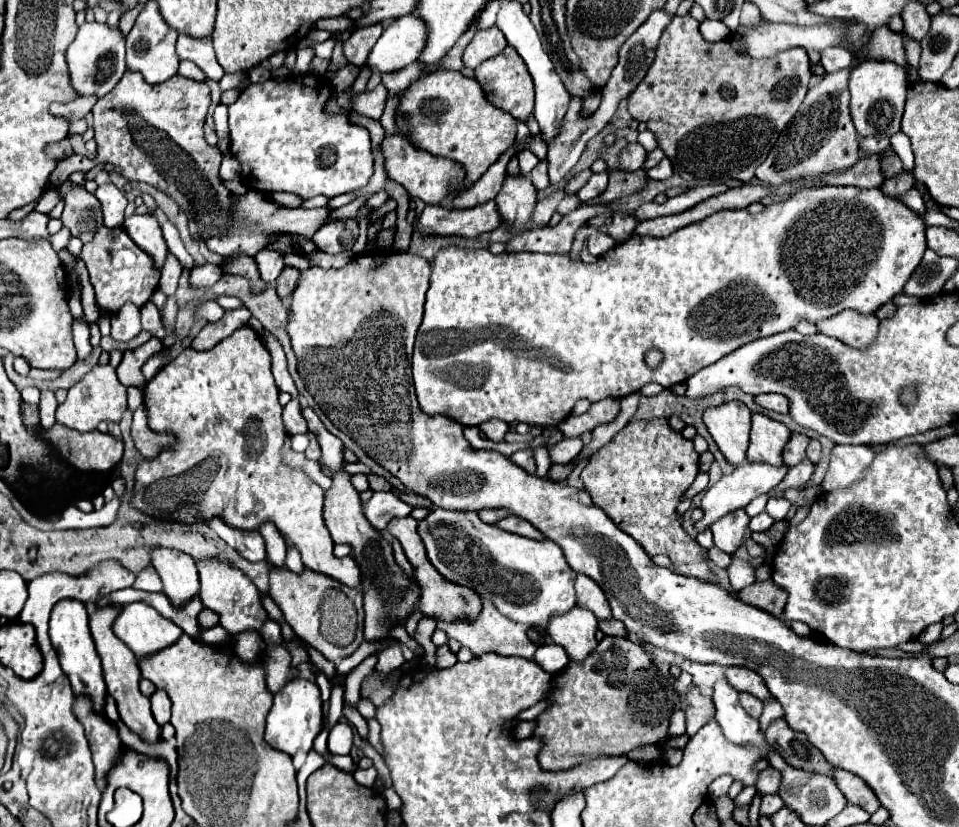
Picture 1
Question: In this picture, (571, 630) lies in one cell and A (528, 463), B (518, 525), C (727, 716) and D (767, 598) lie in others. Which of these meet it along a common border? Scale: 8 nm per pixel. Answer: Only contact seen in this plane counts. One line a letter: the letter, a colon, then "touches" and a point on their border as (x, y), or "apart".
A: apart
B: apart
C: apart
D: apart

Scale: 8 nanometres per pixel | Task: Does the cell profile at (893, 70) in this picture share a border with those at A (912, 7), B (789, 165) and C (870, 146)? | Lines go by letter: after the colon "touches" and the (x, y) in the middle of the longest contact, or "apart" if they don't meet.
A: apart
B: touches (849, 104)
C: touches (875, 137)

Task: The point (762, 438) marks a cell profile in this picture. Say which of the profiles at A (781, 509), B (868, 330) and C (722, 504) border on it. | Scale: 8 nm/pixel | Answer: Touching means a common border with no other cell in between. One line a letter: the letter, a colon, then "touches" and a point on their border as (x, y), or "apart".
A: apart
B: apart
C: touches (763, 462)

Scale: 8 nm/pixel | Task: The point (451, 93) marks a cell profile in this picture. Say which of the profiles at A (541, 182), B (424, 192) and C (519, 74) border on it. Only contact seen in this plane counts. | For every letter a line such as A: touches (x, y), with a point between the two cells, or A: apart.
A: apart
B: touches (437, 155)
C: touches (490, 101)

